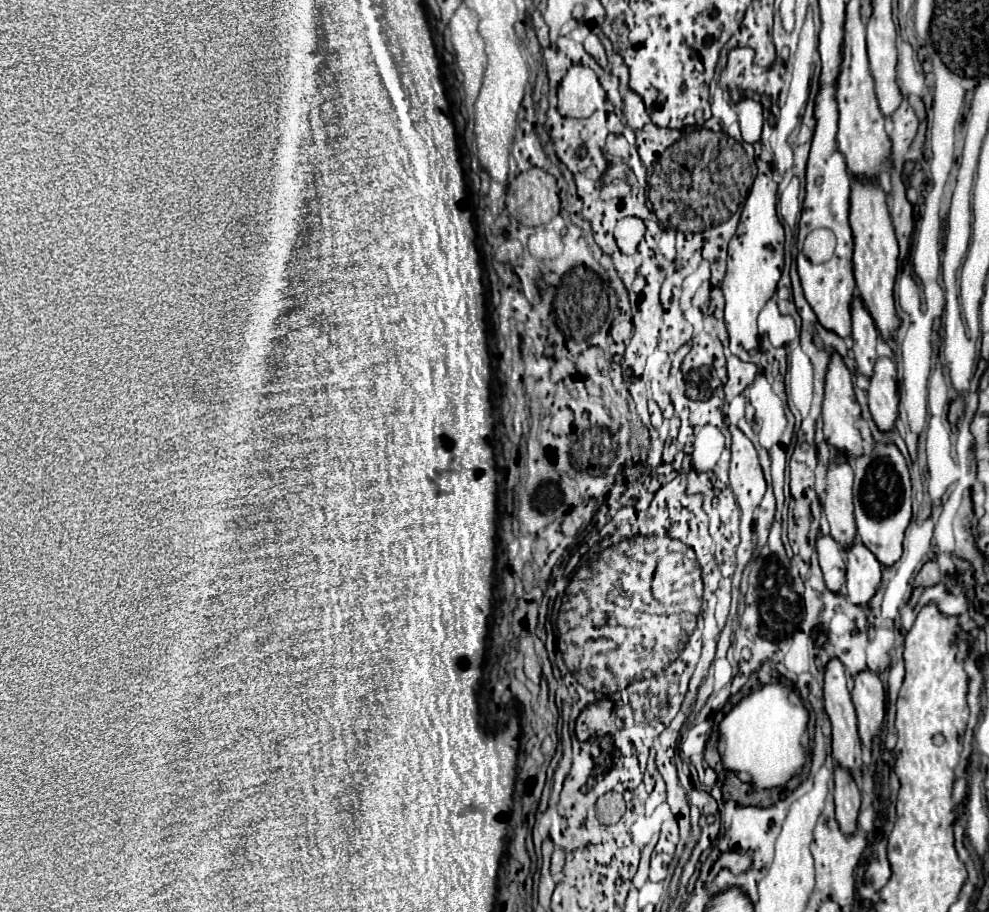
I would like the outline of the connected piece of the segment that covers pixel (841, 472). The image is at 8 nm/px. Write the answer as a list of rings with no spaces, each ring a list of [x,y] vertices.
[[[836,452],[836,458],[826,470],[826,492],[824,514],[830,522],[830,536],[844,548],[850,550],[856,542],[856,520],[852,506],[852,468],[848,460]]]

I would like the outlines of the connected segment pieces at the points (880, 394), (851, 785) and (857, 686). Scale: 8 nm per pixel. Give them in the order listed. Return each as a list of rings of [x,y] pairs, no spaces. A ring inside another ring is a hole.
[[[882,358],[874,366],[868,388],[868,404],[872,418],[880,432],[890,432],[898,420],[898,382],[896,364],[890,358]]]
[[[840,766],[834,768],[834,782],[836,782],[834,790],[836,820],[840,824],[840,830],[846,836],[852,836],[858,830],[856,818],[860,812],[860,790],[854,778],[850,778],[850,774],[846,774],[846,770],[842,770]]]
[[[866,670],[854,678],[854,708],[858,716],[860,740],[866,748],[872,746],[874,736],[880,734],[886,714],[886,692],[880,678]]]

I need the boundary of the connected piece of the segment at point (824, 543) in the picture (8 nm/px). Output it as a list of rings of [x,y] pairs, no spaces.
[[[820,536],[816,542],[816,550],[828,590],[834,594],[842,594],[846,584],[846,562],[840,546],[830,536]]]

